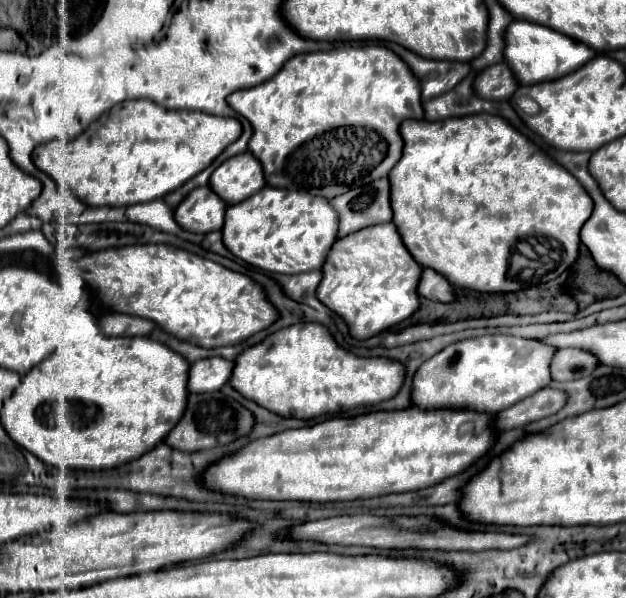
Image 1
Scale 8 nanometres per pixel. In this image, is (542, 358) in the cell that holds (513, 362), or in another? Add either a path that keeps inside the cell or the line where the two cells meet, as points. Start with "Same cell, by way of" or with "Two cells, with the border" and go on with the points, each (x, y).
Same cell, by way of (528, 360)

